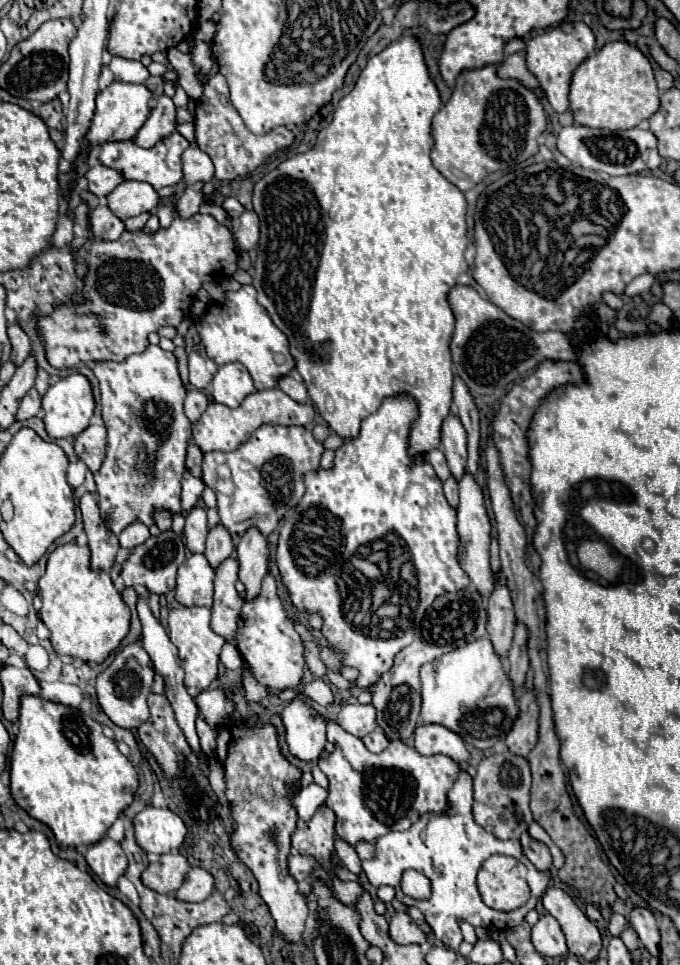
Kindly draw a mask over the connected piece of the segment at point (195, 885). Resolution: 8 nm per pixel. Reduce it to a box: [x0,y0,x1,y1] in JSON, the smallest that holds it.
[175,866,215,902]

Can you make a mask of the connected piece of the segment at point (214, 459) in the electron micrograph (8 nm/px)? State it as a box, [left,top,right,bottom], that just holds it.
[203,424,323,536]

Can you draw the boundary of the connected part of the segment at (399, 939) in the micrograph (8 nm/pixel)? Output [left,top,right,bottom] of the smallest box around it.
[389,912,427,946]

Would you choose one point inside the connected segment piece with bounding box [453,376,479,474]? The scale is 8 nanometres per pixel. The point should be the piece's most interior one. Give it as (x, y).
(466, 408)

